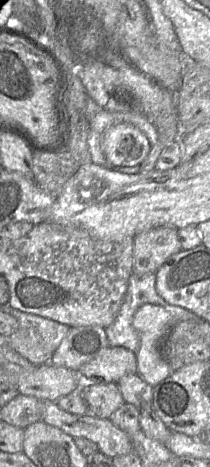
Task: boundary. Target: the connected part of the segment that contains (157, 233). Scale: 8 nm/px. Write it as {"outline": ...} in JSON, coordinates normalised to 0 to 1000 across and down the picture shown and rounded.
{"outline":[[[810,484],[724,488],[633,510],[633,585],[743,585],[819,546],[867,535],[843,490]]]}

